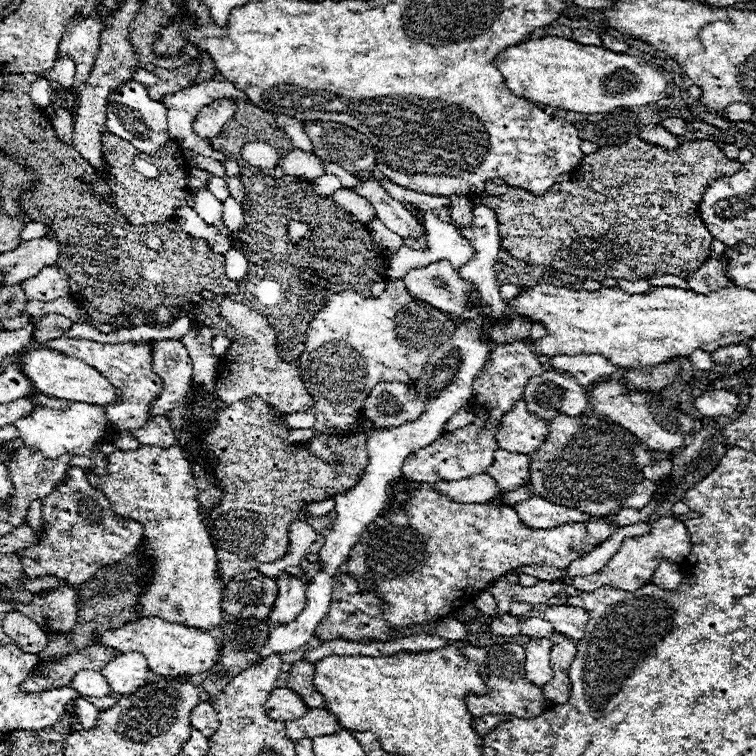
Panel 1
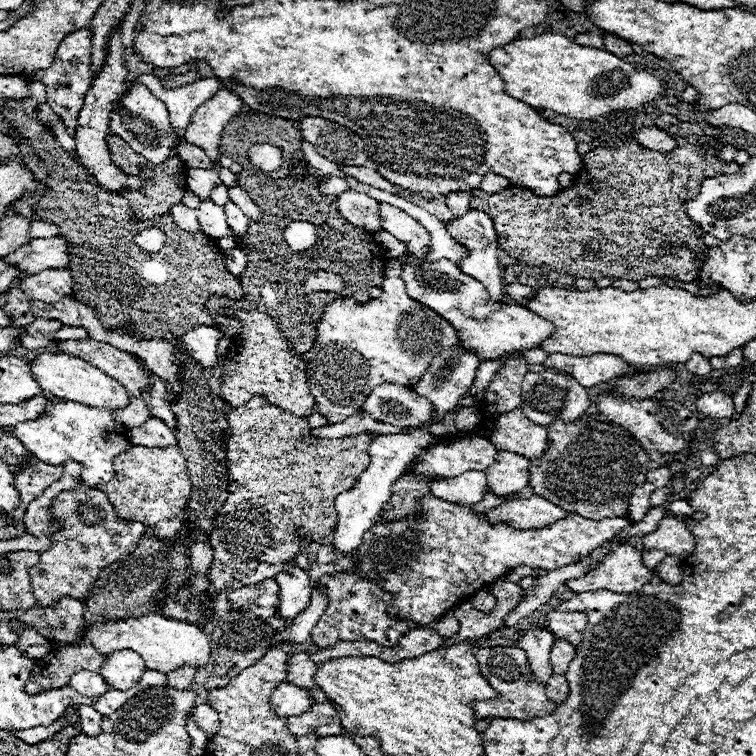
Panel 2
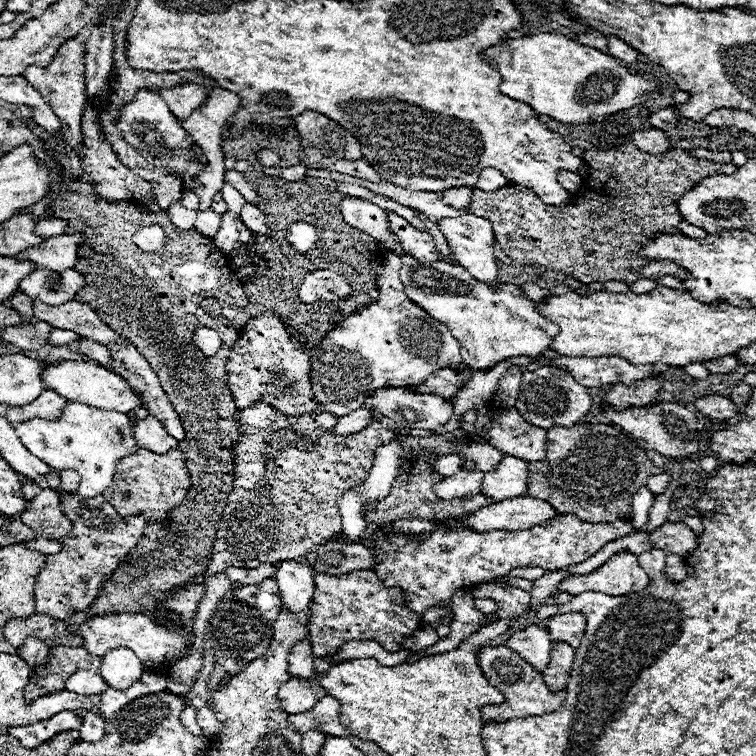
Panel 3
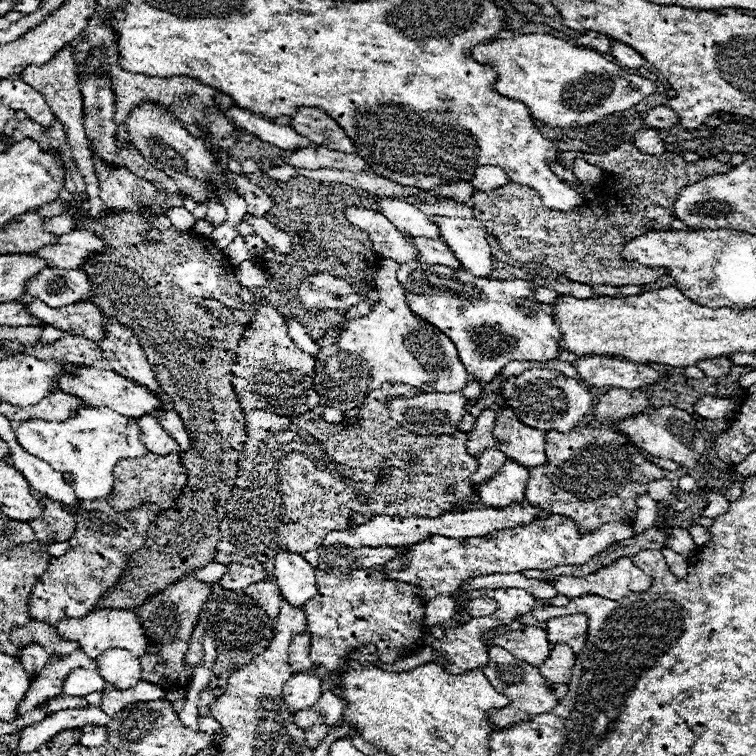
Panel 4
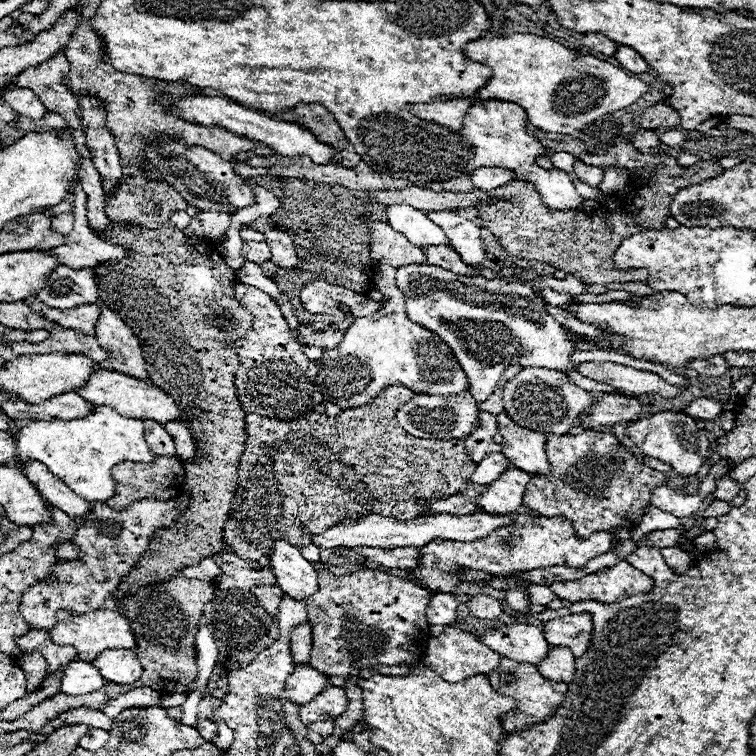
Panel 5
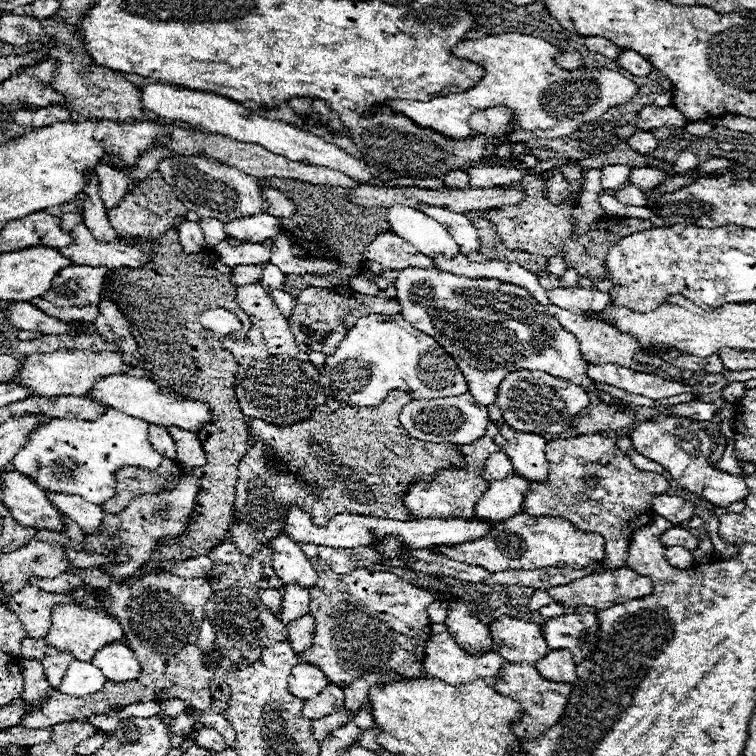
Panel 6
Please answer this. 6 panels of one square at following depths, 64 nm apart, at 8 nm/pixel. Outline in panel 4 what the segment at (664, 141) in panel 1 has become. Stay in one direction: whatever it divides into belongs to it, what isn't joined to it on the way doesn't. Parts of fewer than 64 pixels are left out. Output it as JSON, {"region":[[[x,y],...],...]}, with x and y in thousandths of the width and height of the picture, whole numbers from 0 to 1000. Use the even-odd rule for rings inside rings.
{"region":[[[852,169],[844,172],[839,177],[839,193],[852,201],[852,204],[873,204],[878,201],[878,185],[873,180],[873,175],[862,172],[862,169]]]}

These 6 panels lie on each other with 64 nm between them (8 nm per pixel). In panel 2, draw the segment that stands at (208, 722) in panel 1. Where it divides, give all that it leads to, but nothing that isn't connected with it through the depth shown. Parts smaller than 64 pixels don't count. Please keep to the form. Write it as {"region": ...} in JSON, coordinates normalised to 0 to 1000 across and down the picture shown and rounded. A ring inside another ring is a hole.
{"region":[[[265,931],[254,939],[254,947],[257,947],[257,955],[272,968],[272,974],[283,974],[291,963],[291,952],[288,952],[288,944],[275,934],[275,931]]]}

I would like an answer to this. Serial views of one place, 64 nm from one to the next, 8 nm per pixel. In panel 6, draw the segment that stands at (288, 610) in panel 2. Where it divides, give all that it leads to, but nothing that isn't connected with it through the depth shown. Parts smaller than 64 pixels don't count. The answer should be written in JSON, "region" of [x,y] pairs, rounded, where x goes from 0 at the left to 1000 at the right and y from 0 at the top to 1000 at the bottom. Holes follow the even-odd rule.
{"region":[[[370,706],[360,714],[362,738],[360,746],[365,751],[365,759],[378,772],[397,772],[405,778],[413,778],[418,772],[418,754],[413,751],[410,741],[402,735],[394,717],[389,717],[384,709]]]}

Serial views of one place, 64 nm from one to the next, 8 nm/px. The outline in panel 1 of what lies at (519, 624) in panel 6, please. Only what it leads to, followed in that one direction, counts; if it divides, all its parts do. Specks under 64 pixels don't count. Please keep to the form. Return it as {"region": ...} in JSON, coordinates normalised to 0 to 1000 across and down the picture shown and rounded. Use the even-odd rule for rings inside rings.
{"region":[[[701,844],[693,852],[696,860],[696,894],[704,899],[704,905],[717,907],[730,899],[730,878],[728,878],[728,860],[730,860],[728,844]]]}

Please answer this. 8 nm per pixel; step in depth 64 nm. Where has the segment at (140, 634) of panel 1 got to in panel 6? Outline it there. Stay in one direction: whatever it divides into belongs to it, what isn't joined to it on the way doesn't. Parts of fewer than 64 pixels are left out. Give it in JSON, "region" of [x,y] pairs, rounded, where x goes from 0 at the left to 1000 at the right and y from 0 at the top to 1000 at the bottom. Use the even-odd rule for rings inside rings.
{"region":[[[77,799],[69,807],[69,831],[58,841],[58,847],[69,857],[79,857],[82,862],[95,862],[101,873],[122,873],[122,868],[148,847],[167,849],[159,825],[148,815],[130,807],[114,807],[98,799]]]}

